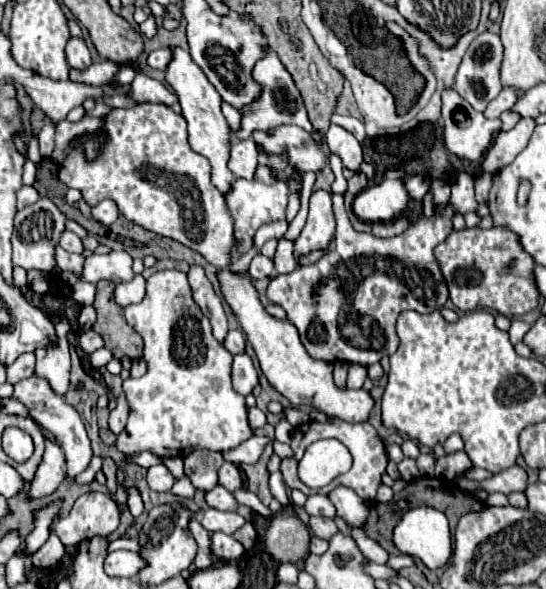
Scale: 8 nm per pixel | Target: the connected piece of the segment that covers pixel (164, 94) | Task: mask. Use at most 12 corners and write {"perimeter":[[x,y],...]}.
{"perimeter":[[144,73],[130,97],[136,103],[178,103],[176,93]]}

